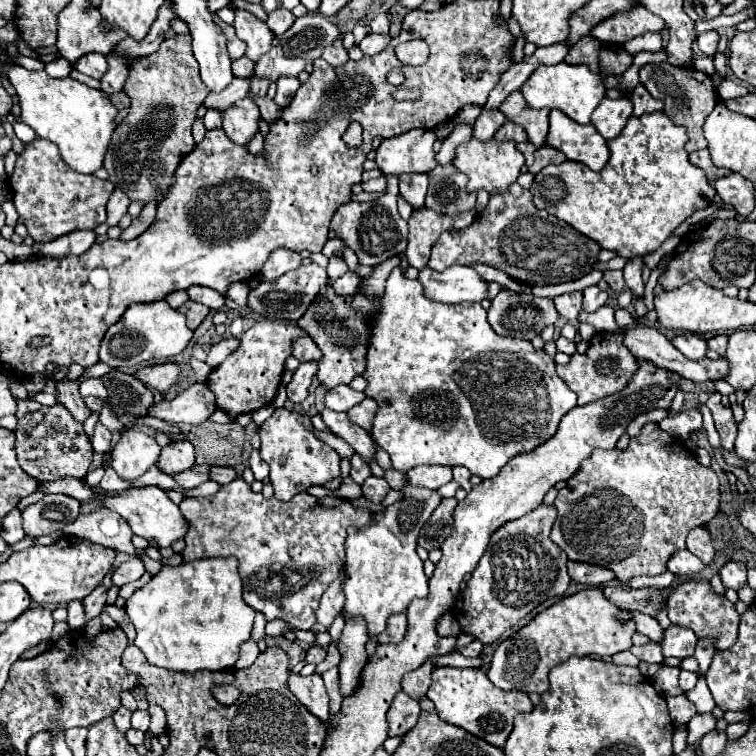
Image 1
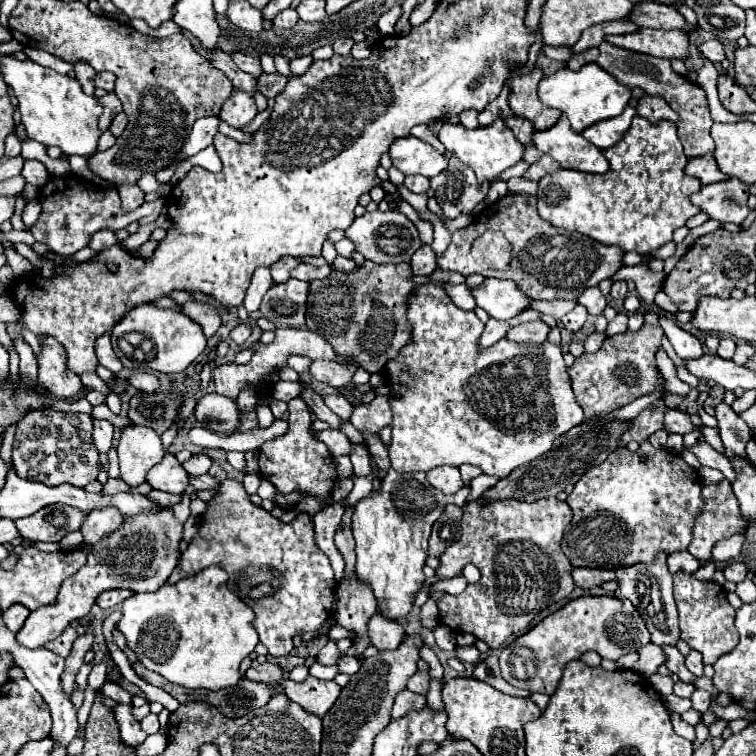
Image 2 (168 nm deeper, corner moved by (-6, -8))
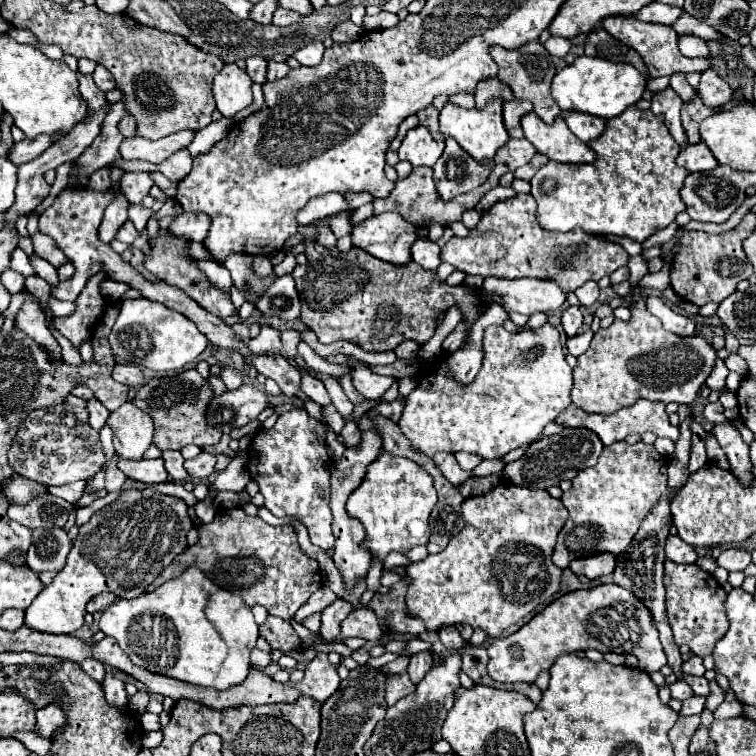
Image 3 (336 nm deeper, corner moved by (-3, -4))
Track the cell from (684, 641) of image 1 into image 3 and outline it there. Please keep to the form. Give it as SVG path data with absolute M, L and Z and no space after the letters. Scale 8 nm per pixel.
M694 655L692 659L684 661L684 665L682 665L682 671L684 671L686 675L698 675L698 677L702 677L706 669L704 669L704 665L702 665L702 659Z

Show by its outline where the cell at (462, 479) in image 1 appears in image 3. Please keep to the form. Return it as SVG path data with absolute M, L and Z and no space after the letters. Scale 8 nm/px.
M464 451L456 453L456 459L458 459L458 463L460 463L460 467L464 471L472 471L482 461L480 455L476 455L476 453L464 453Z

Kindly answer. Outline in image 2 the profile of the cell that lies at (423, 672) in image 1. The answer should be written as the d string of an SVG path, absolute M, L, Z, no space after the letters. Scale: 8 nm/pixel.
M417 671L409 681L407 681L407 689L419 695L427 695L429 691L429 673L427 671Z

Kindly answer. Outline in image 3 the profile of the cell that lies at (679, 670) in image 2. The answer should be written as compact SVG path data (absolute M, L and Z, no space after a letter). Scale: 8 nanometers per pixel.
M684 677L684 681L692 687L694 695L702 695L702 697L710 695L710 687L708 687L708 679L706 677Z

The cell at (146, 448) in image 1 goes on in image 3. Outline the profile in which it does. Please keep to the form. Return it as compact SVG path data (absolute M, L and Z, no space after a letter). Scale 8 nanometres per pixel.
M132 401L110 413L108 427L114 431L114 447L122 459L142 459L144 451L152 443L150 415L140 411Z

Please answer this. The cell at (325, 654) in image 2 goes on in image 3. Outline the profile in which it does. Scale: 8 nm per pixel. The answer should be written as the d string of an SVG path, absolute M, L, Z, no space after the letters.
M336 599L332 605L328 605L322 611L322 627L320 627L320 635L326 637L330 641L330 637L334 637L334 633L338 633L340 629L340 621L352 611L352 605L344 599Z

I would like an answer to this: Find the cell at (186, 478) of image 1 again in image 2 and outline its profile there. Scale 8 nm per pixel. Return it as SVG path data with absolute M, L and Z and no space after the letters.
M167 453L163 461L157 463L157 467L149 471L147 481L151 483L153 489L167 491L173 495L183 495L189 487L189 475L185 473L181 463L171 453Z

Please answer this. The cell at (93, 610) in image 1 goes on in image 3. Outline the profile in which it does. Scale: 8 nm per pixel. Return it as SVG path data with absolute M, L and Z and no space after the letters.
M48 705L46 709L36 711L36 727L34 733L44 737L44 739L52 739L54 731L58 727L62 727L66 721L62 717L62 709L58 709L56 705Z

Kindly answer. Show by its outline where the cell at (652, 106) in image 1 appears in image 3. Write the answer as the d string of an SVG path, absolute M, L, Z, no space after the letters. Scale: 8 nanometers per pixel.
M666 87L664 91L654 93L652 97L652 111L656 115L664 115L664 123L670 129L670 135L676 139L680 147L688 145L686 131L680 123L680 109L682 109L682 99L676 95L672 87Z

